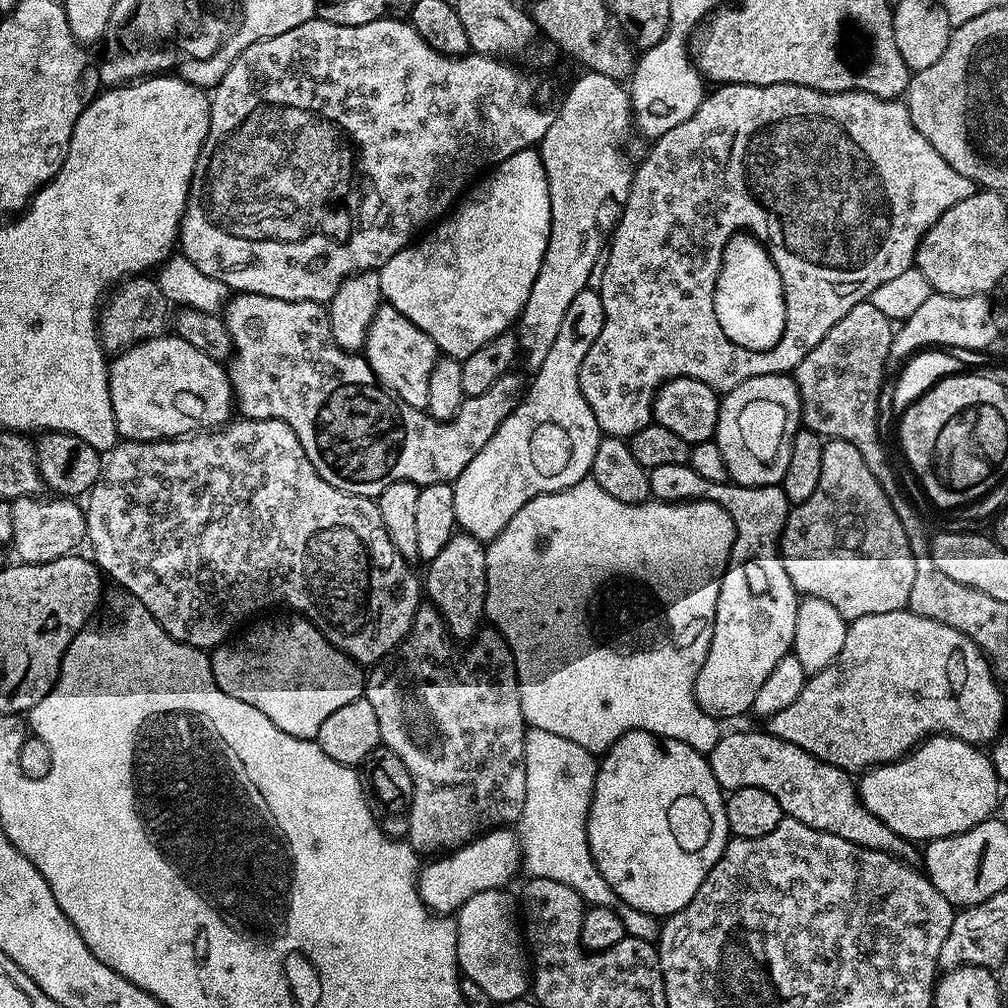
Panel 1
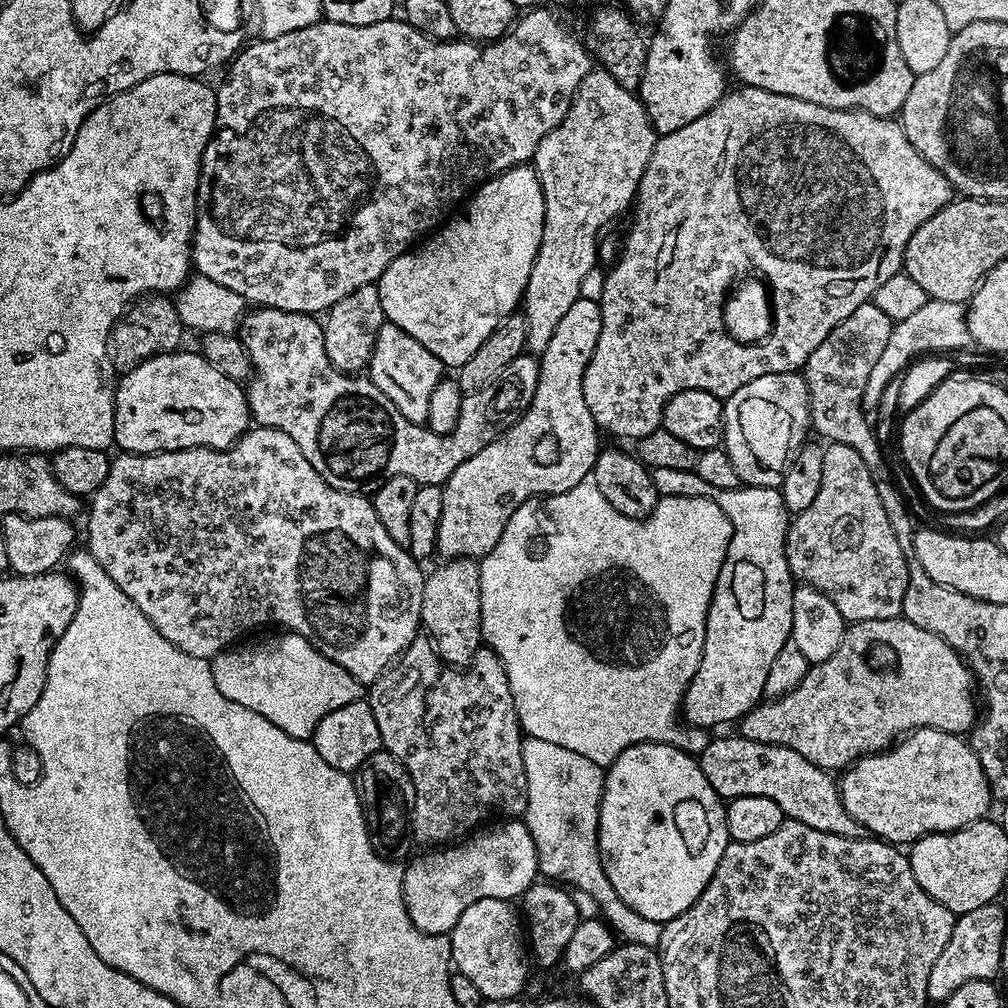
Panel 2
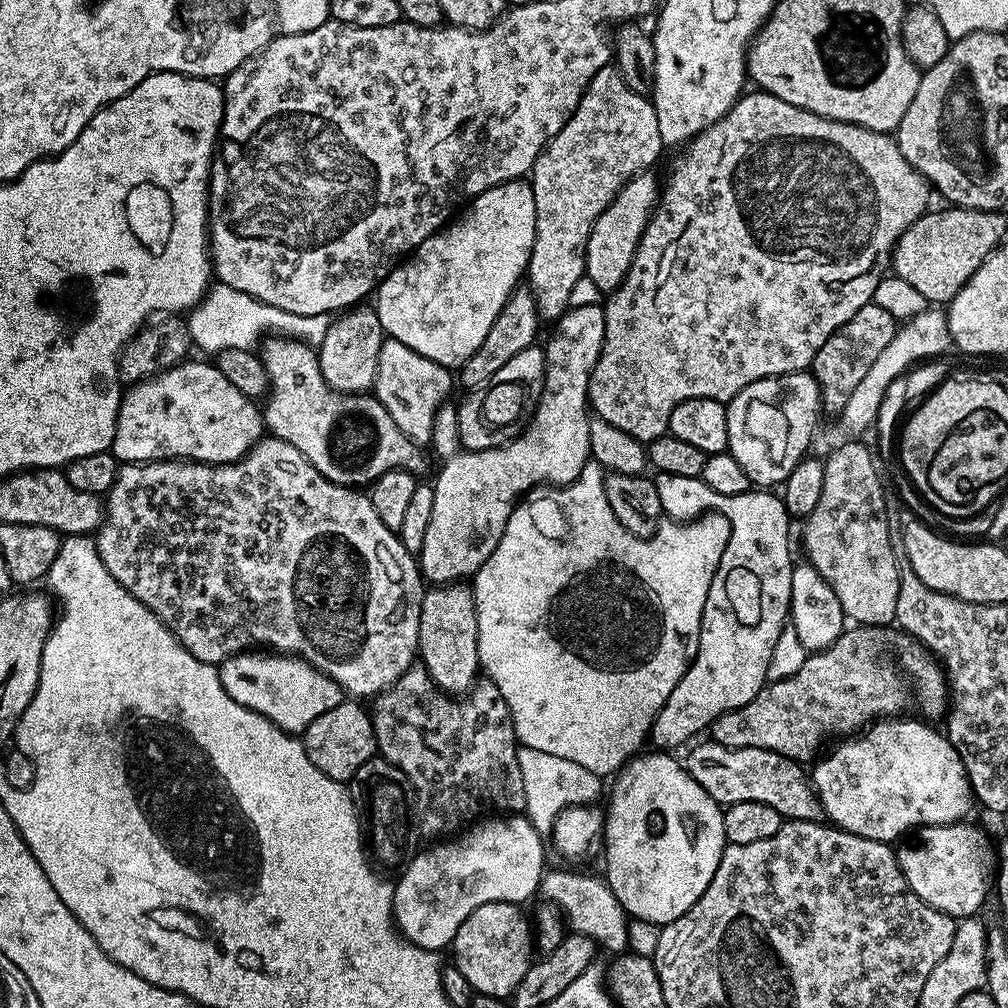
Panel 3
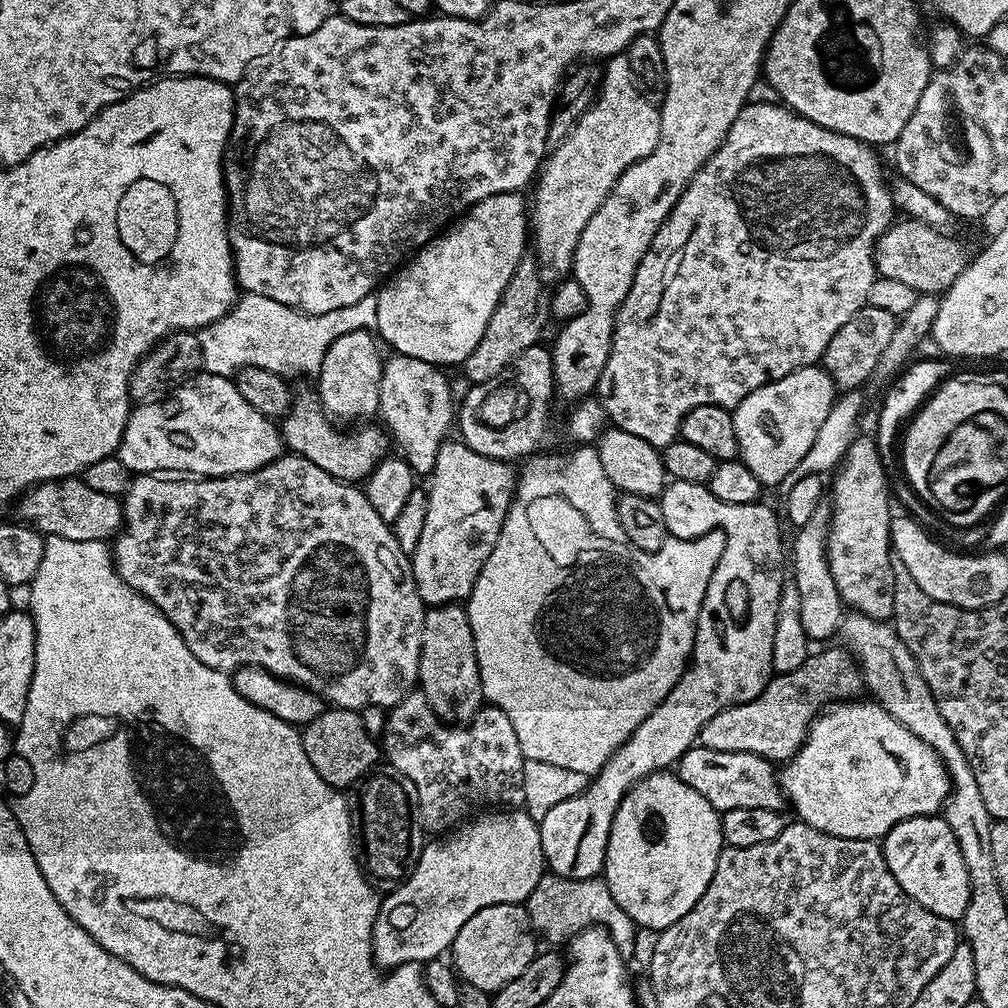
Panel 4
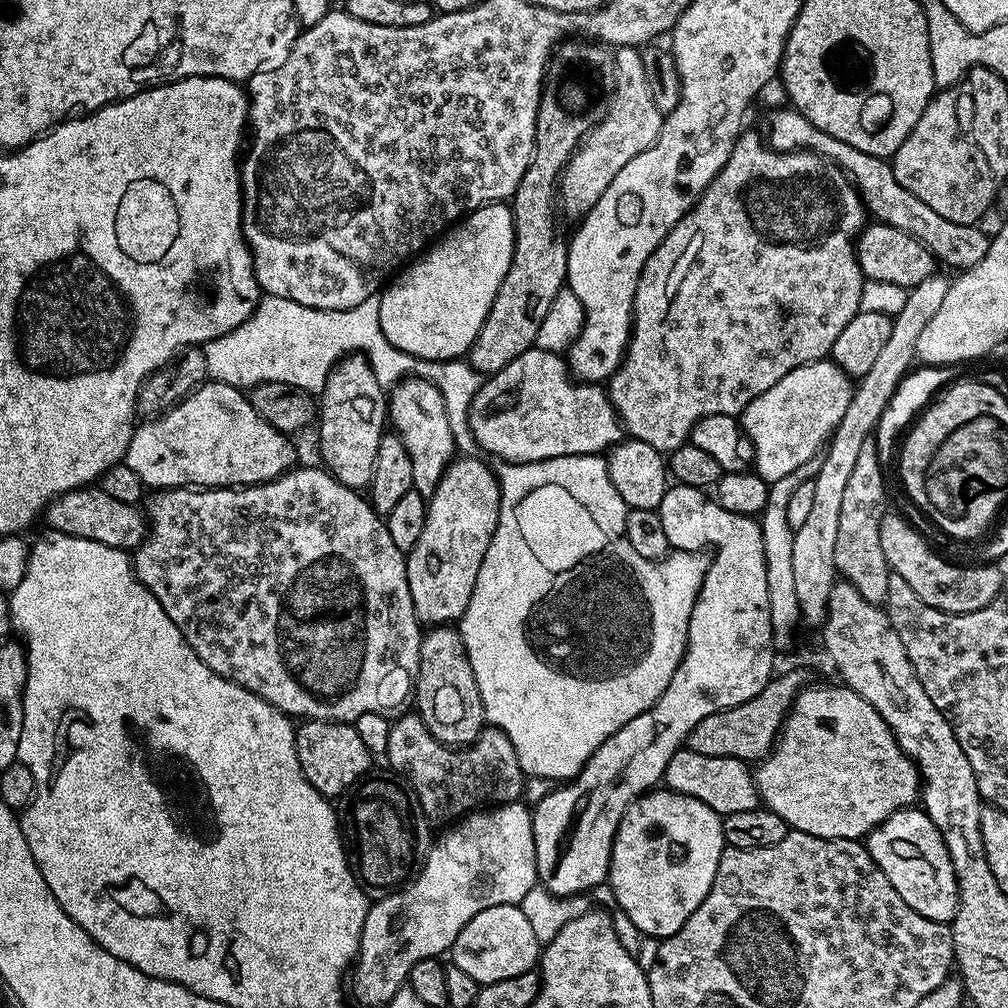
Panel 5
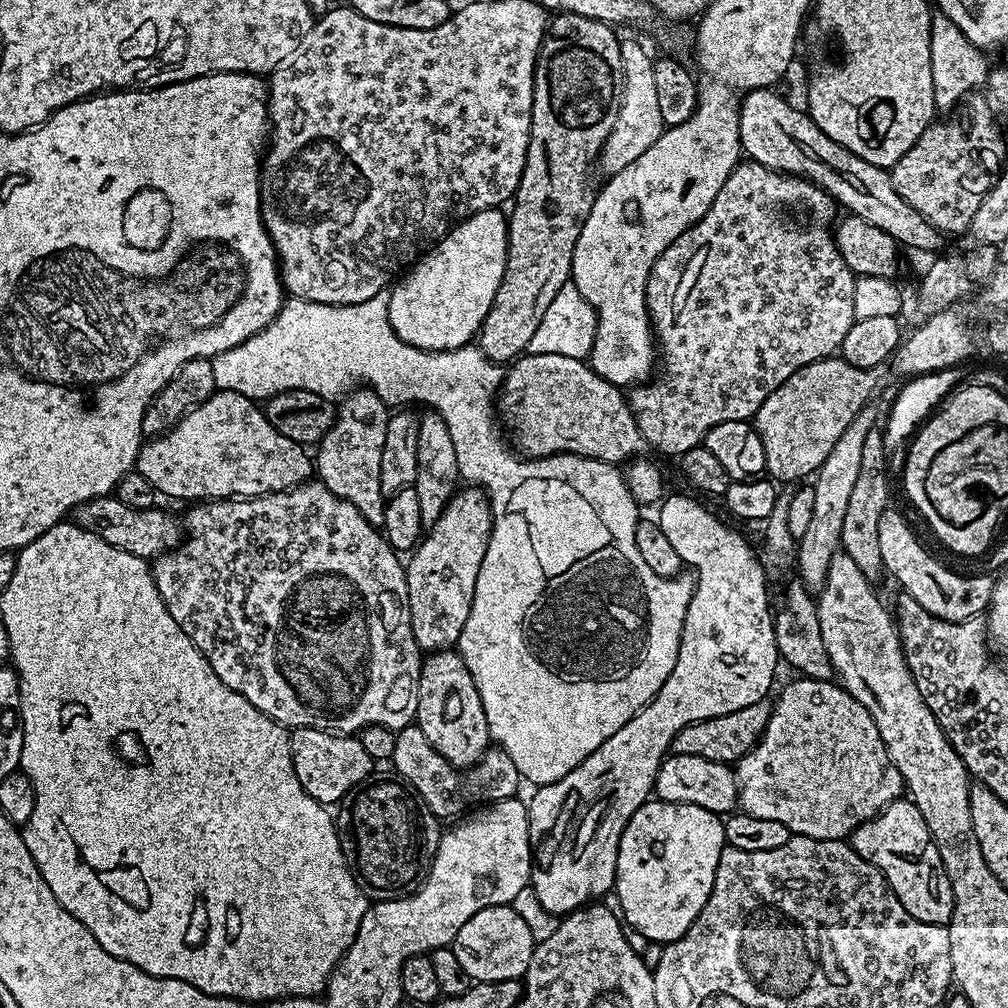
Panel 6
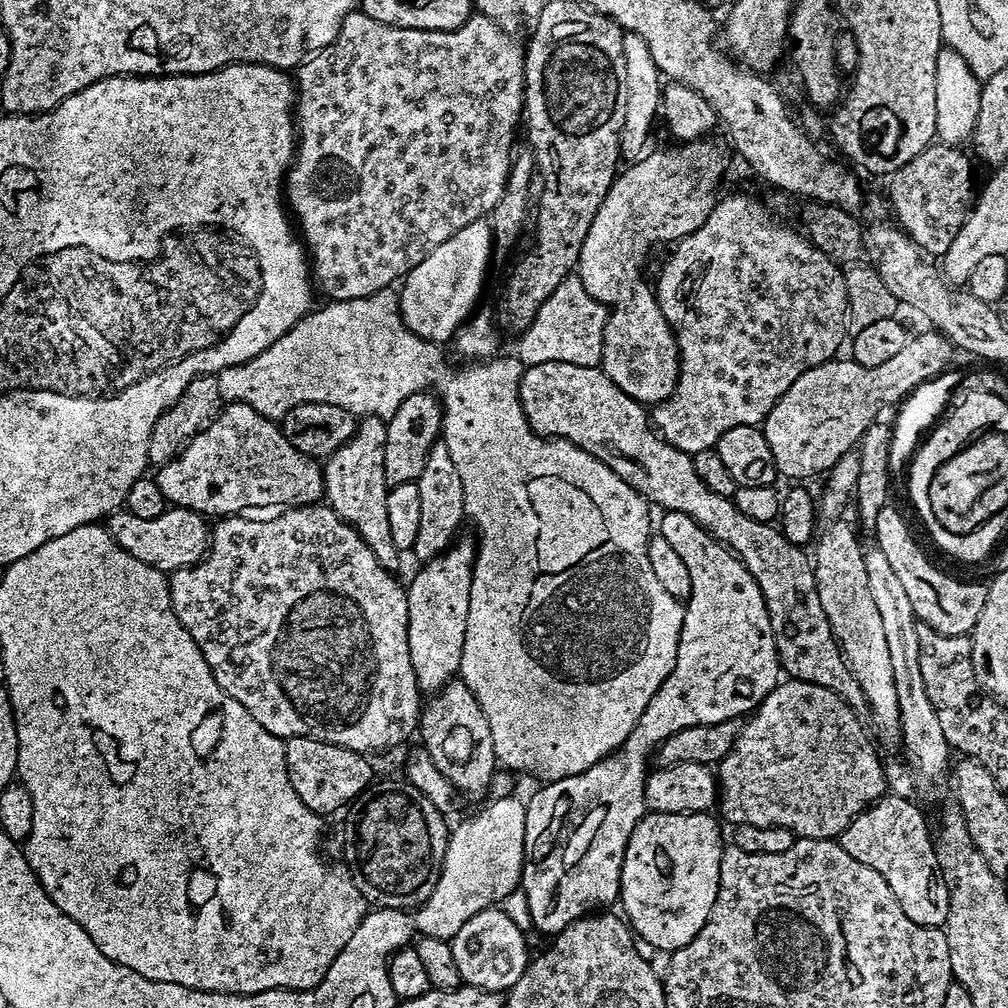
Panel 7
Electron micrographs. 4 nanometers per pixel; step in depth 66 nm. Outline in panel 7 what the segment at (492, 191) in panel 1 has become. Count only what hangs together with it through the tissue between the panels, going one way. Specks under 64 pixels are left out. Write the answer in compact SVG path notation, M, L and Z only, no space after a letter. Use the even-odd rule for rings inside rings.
M484 218L470 222L470 226L458 230L458 234L446 238L442 246L430 250L430 254L411 268L399 285L400 317L404 319L404 325L424 340L451 341L464 321L477 311L476 303L488 276L492 252L492 226Z

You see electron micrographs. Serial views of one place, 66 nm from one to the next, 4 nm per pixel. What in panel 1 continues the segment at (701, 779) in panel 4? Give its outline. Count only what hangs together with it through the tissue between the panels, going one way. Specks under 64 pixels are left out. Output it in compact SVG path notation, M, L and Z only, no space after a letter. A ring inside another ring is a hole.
M767 730L760 732L728 732L720 737L718 746L714 746L712 752L707 753L708 765L714 774L714 778L720 784L721 789L745 788L746 786L758 786L758 790L770 790L774 798L778 798L778 806L782 806L785 817L802 822L814 830L822 830L834 834L838 838L846 838L846 842L854 842L863 848L889 852L891 856L898 856L908 862L913 858L909 841L903 840L886 822L882 822L860 801L860 794L853 777L843 772L838 766L830 766L777 736L771 736Z

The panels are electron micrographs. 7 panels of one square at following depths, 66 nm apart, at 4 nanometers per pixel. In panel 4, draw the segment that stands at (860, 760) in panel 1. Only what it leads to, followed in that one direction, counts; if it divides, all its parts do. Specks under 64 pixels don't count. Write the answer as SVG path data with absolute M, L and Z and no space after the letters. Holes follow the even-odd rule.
M843 647L828 648L825 652L813 651L802 666L789 673L775 673L767 686L750 702L742 702L714 714L706 726L700 728L699 747L710 750L730 750L742 754L758 754L773 762L787 762L804 744L808 728L817 715L837 702L852 702L862 692L862 677L859 667Z

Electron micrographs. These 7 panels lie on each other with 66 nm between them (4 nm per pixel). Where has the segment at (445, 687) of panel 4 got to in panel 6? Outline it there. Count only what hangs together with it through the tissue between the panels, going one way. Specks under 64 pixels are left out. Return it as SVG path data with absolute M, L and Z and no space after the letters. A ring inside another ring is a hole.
M437 650L423 657L414 699L415 727L426 734L426 742L430 742L453 768L471 768L483 758L490 747L486 710L478 686L474 686L474 678L459 651Z

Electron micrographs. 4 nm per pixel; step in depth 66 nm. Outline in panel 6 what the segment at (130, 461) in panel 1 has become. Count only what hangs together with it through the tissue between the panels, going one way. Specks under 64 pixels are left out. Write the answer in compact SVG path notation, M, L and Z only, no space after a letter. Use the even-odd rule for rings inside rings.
M305 482L284 492L268 492L265 496L247 498L229 498L196 502L185 516L182 516L182 528L186 535L171 552L163 552L151 561L152 577L170 610L170 618L182 626L186 638L206 658L206 662L222 678L230 690L242 694L262 714L274 722L293 728L313 728L323 732L334 732L341 736L359 733L359 728L367 724L377 724L380 728L399 730L407 728L416 718L416 686L420 683L420 665L422 650L412 636L410 622L410 598L408 597L408 573L401 557L389 546L383 531L366 522L362 514L350 502L338 498L322 482Z

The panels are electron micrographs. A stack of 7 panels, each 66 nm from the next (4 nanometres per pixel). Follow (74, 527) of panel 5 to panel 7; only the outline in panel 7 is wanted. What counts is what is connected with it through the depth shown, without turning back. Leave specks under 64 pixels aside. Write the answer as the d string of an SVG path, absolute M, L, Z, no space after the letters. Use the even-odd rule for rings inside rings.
M169 506L158 518L138 518L138 514L117 510L107 517L110 538L126 554L146 562L159 572L171 574L179 568L188 568L204 559L210 543L210 524L201 513L189 508Z

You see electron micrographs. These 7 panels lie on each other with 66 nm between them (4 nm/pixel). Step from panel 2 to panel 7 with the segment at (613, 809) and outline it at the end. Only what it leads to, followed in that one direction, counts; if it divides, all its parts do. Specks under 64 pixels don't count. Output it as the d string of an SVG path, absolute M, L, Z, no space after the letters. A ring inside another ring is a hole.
M648 812L634 826L630 842L620 871L619 900L625 904L627 923L639 939L650 942L659 951L669 954L686 946L702 930L714 898L720 885L720 828L716 825L717 817L706 812L687 812L686 814L662 814Z

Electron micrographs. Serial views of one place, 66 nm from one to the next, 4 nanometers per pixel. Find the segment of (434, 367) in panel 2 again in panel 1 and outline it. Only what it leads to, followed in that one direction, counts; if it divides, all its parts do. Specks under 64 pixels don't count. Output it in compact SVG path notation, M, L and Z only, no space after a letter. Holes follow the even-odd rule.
M381 303L374 314L374 322L370 322L362 355L392 395L410 406L427 409L430 374L438 359L438 349L430 334L418 330L418 326L414 326L406 314L398 314L390 303Z

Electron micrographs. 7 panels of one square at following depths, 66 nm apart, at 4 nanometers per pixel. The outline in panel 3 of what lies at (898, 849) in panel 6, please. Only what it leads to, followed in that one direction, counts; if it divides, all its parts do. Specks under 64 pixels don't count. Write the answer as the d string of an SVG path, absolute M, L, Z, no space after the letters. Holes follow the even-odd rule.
M966 822L954 824L935 824L929 828L919 829L907 841L904 849L899 849L898 859L900 869L914 894L922 898L934 910L942 910L942 914L953 918L972 918L984 904L984 899L990 896L990 848L984 841L984 836L976 828L970 828Z

